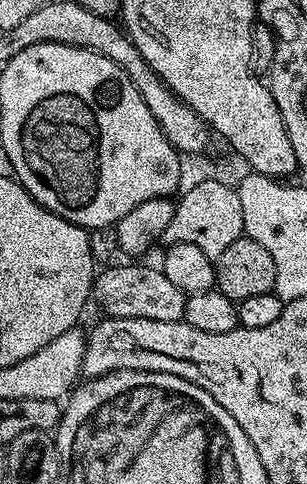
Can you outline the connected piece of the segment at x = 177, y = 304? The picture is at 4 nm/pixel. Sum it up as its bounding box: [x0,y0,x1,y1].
[93,262,188,322]

